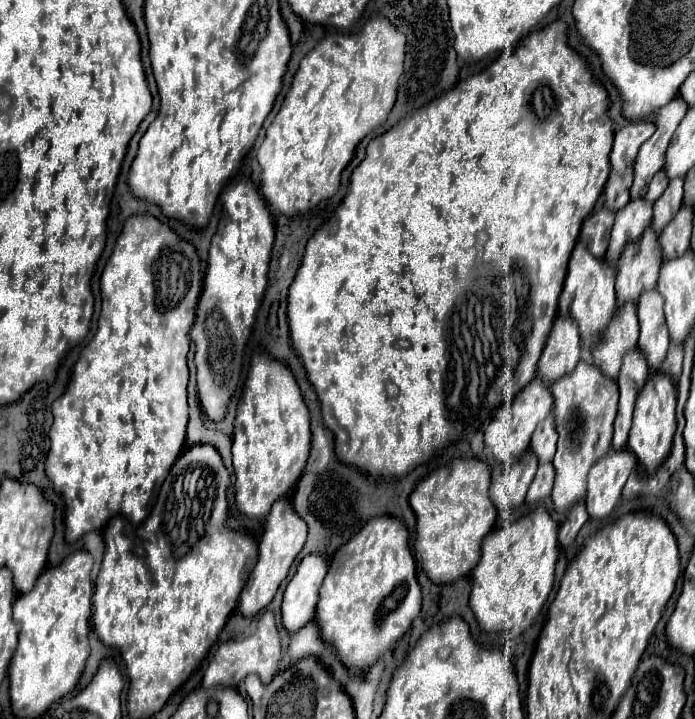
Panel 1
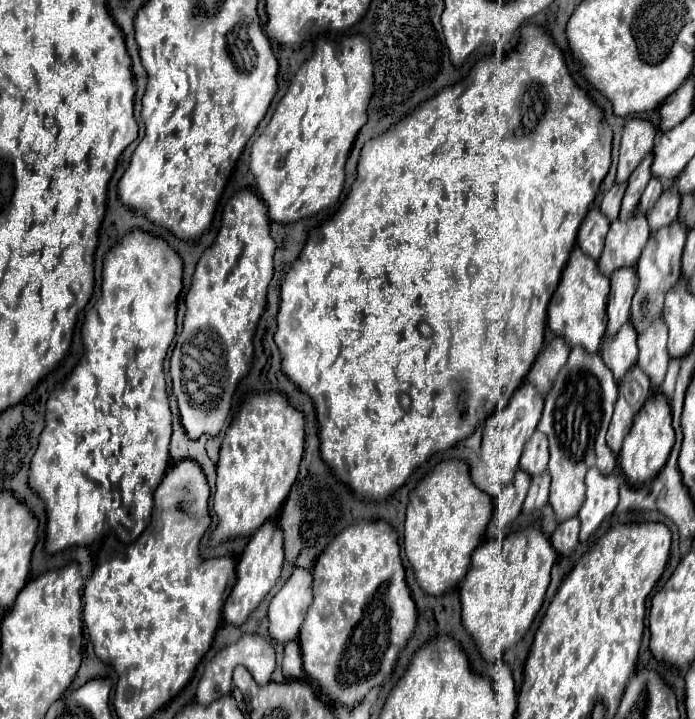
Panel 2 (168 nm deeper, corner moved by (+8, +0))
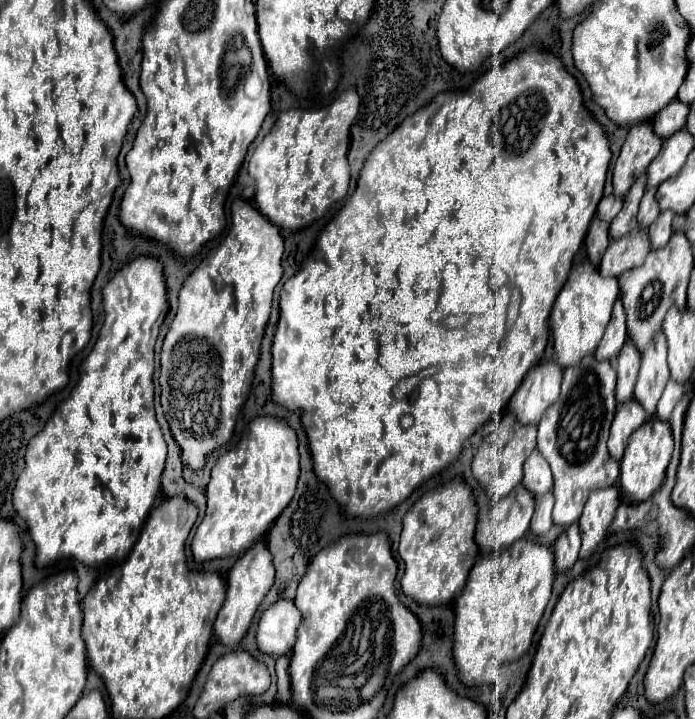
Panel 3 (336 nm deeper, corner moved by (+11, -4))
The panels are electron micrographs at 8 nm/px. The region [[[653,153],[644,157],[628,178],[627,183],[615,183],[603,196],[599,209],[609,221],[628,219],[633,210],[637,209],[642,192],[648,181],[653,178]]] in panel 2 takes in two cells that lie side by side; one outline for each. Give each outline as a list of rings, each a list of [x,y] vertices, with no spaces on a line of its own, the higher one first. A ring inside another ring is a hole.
[[[653,153],[648,154],[643,161],[640,161],[640,164],[632,172],[631,177],[628,178],[624,197],[621,201],[619,219],[628,219],[633,210],[637,209],[642,192],[648,185],[648,181],[653,178],[653,170],[651,169],[653,161]]]
[[[615,183],[603,196],[599,209],[609,221],[619,219],[621,201],[624,197],[626,187],[627,183]]]

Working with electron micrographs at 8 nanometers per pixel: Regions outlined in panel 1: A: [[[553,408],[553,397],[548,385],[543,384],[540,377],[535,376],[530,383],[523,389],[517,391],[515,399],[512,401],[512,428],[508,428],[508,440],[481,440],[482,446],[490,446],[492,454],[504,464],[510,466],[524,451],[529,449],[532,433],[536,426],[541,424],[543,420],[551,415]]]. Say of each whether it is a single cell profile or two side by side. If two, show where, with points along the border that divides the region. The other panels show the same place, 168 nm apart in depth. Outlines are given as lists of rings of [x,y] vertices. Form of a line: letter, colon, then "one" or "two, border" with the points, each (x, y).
A: one

